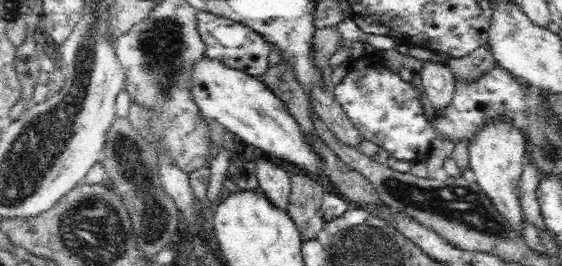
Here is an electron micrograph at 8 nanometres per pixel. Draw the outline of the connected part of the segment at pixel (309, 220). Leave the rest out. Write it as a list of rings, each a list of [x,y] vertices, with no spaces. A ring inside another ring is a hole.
[[[290,173],[291,195],[288,214],[299,230],[302,241],[316,239],[323,229],[324,220],[321,207],[324,196],[323,188],[314,176],[301,176]]]

